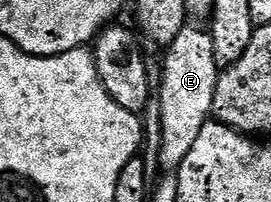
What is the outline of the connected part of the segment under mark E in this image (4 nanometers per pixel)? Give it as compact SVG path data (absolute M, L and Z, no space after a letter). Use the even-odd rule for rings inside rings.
M185 25L178 37L163 52L164 76L158 79L158 102L162 125L162 149L160 165L165 172L175 173L186 161L194 141L210 122L214 105L214 89L222 70L214 57L214 41L211 30L200 25ZM196 26L196 27L192 27Z

